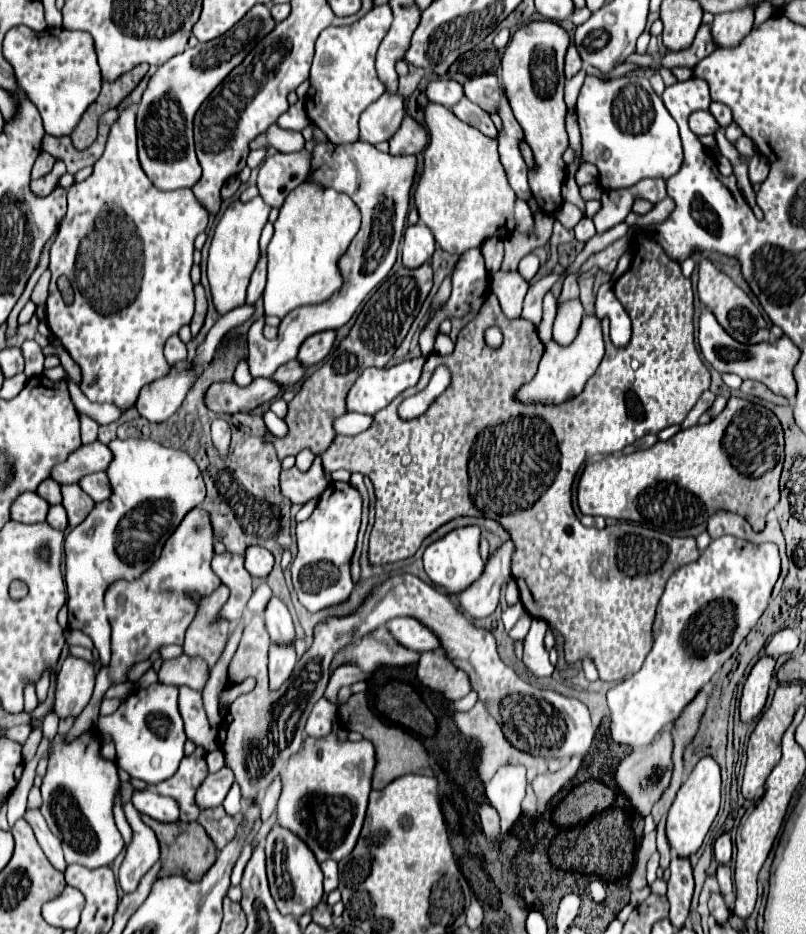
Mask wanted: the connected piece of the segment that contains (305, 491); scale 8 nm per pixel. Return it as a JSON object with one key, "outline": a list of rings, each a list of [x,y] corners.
{"outline":[[[316,456],[310,470],[302,472],[296,466],[282,470],[280,486],[282,494],[290,498],[292,504],[306,504],[310,498],[318,498],[324,488],[328,488],[328,478],[324,476],[322,460]]]}

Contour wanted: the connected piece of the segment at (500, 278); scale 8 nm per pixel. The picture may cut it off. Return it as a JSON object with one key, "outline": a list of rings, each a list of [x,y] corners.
{"outline":[[[499,270],[491,275],[490,287],[502,306],[502,312],[508,318],[520,318],[528,282],[518,274],[518,271]]]}

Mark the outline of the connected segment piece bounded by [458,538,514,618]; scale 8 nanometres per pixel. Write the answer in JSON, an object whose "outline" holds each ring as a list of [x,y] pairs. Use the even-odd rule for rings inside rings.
{"outline":[[[508,538],[486,560],[482,576],[460,594],[458,606],[464,614],[468,614],[470,618],[484,618],[496,610],[502,586],[512,580],[512,550],[514,542]]]}

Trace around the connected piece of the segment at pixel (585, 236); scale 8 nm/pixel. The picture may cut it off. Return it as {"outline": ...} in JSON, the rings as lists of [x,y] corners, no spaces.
{"outline":[[[582,218],[582,220],[576,224],[574,232],[576,232],[576,240],[578,240],[578,242],[588,242],[588,240],[596,234],[594,222],[592,222],[590,218]]]}

